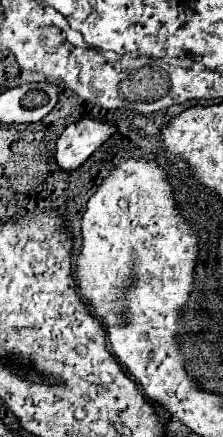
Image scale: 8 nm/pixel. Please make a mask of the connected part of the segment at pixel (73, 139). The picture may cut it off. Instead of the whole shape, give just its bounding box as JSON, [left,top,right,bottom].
[55,117,117,171]

